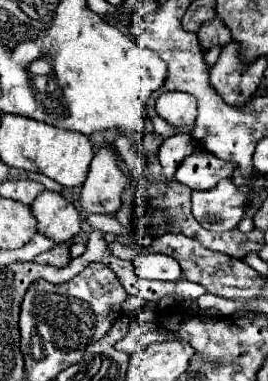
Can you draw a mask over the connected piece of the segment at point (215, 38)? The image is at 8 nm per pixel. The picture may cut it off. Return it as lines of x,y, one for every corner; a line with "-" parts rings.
211,19
207,21
199,31
199,41
203,45
203,49
211,49
215,45
227,45
229,39
229,31
225,31
225,23
221,23
221,19

